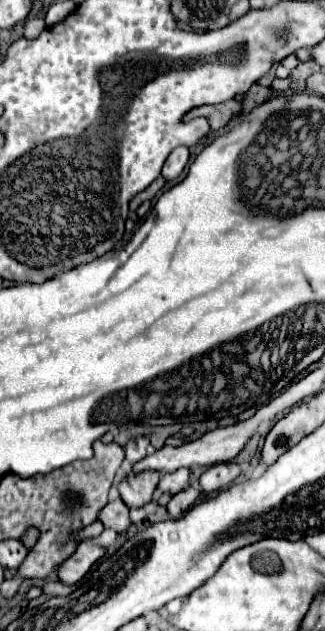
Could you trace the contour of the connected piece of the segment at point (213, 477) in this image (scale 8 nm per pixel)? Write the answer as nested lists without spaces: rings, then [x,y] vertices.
[[[222,463],[216,467],[210,467],[202,477],[200,477],[200,491],[202,493],[212,493],[212,491],[222,491],[228,487],[240,473],[240,465],[234,463]]]

